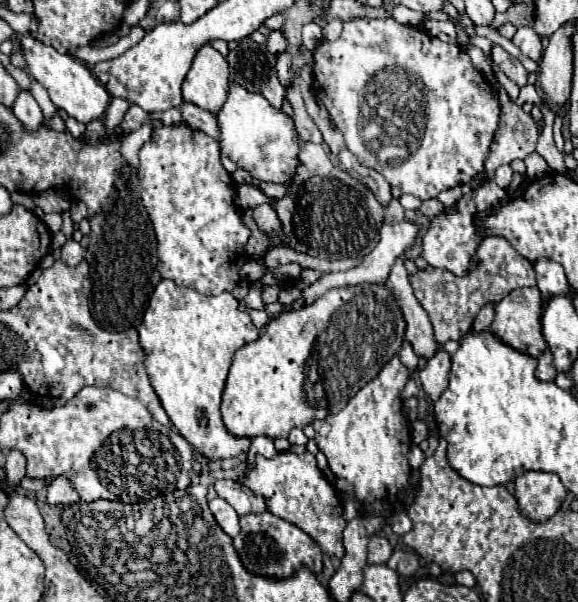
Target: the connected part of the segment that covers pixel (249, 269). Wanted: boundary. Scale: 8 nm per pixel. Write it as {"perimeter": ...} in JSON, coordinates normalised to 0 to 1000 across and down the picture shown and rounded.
{"perimeter":[[[429,432],[426,439],[422,439],[422,445],[419,445],[419,462],[426,465],[446,465],[446,462],[453,462],[457,458],[457,452],[460,452],[460,445],[453,442],[453,439],[446,439],[443,432]]]}

